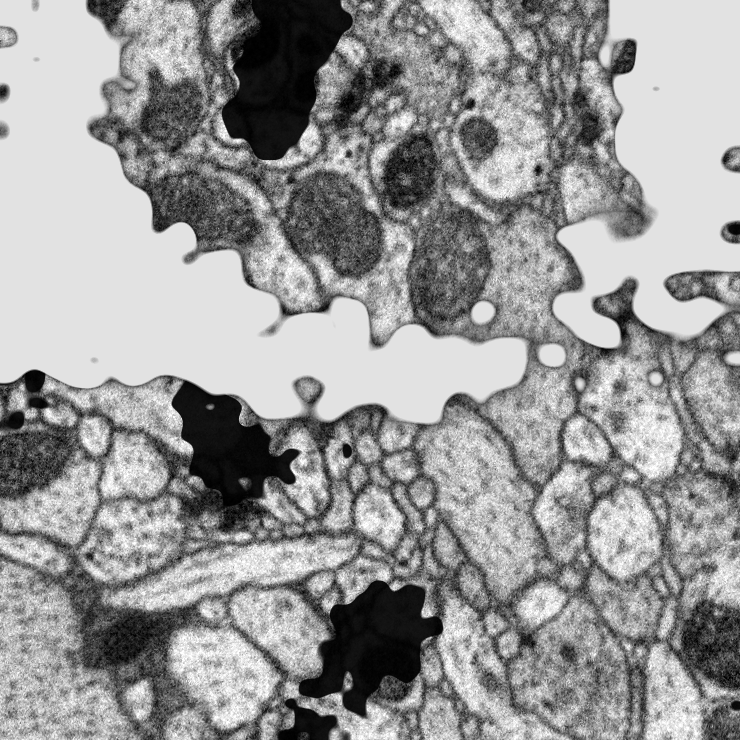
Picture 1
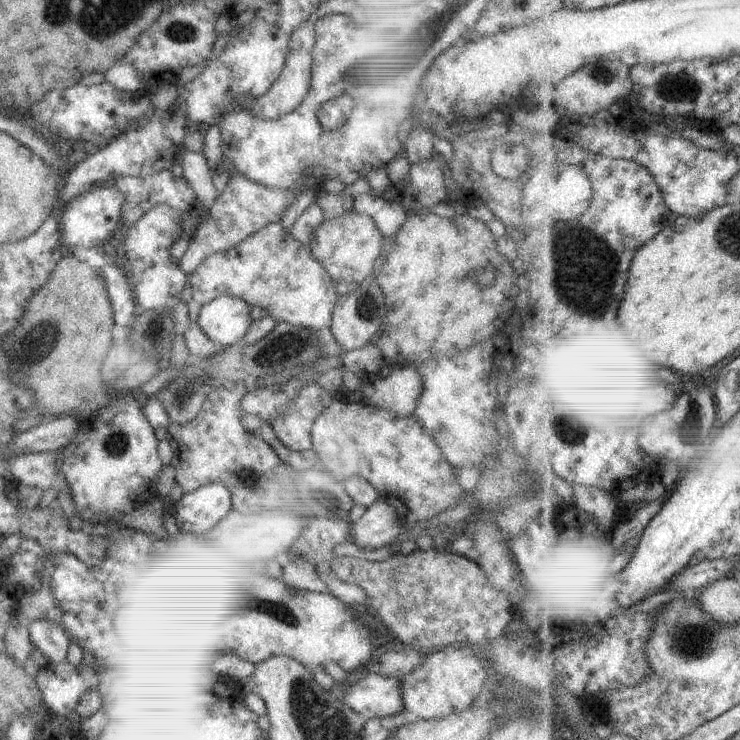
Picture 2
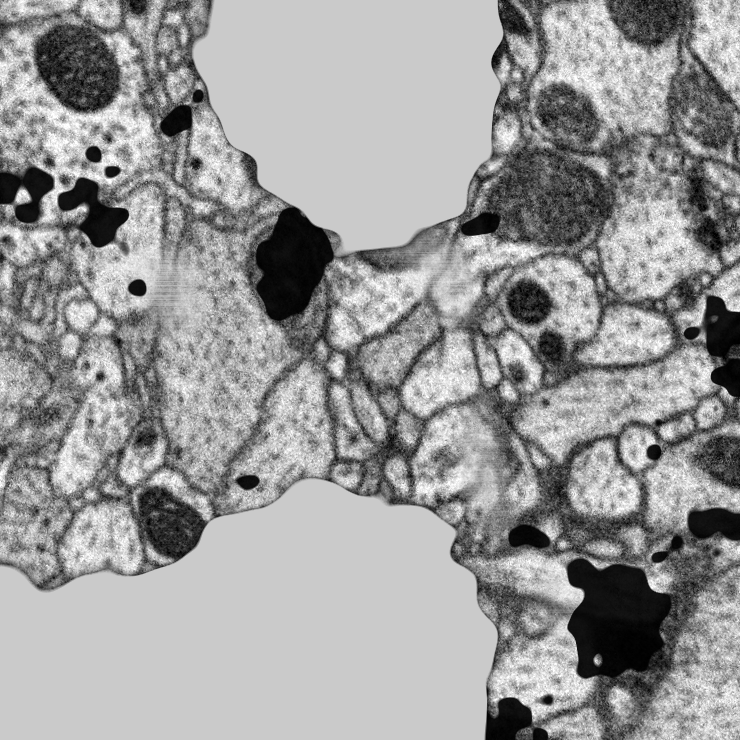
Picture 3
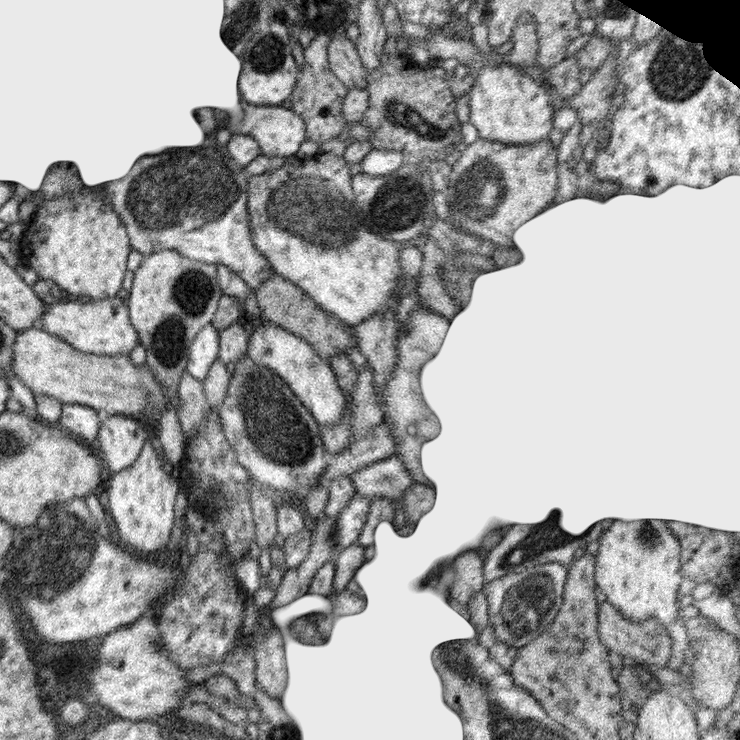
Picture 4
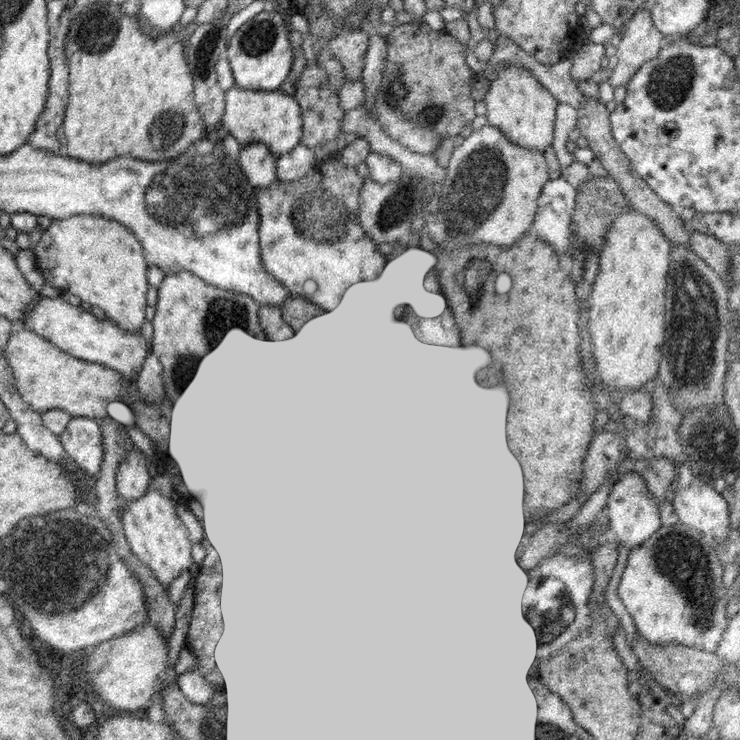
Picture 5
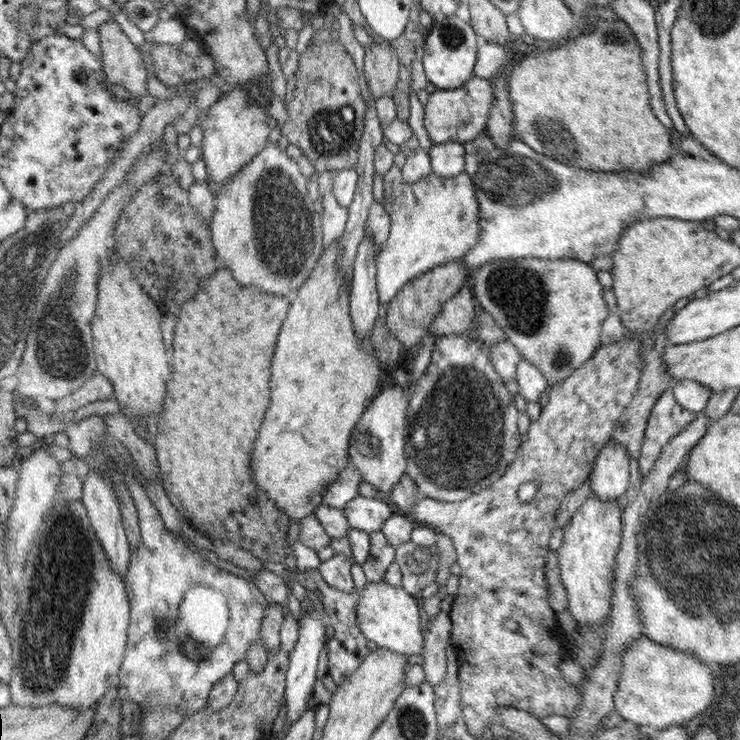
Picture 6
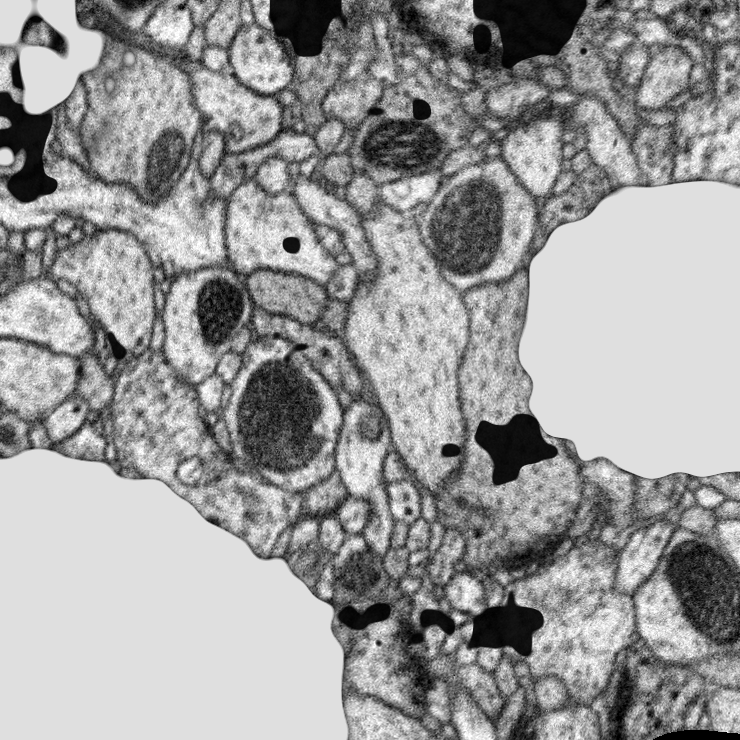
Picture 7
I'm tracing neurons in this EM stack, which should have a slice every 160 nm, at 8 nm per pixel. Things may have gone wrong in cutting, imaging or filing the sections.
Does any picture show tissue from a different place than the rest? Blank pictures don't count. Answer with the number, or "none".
2

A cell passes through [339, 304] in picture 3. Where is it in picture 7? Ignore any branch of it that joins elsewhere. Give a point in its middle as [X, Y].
[257, 231]

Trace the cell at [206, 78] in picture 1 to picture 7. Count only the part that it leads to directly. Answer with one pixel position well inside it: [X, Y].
[142, 125]

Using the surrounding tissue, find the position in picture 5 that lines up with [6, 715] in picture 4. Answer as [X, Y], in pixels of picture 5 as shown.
[35, 718]

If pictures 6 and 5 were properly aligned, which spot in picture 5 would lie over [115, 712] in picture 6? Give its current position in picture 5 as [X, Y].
[636, 674]

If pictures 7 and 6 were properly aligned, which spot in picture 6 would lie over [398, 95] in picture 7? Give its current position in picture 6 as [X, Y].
[336, 83]

